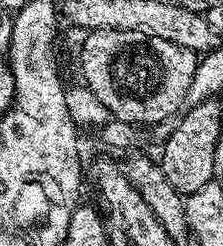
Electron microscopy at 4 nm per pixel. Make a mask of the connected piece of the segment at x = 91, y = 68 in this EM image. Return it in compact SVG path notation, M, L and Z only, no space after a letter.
M95 30L85 37L84 82L115 119L157 124L175 117L185 107L185 96L200 59L195 51L135 30Z

